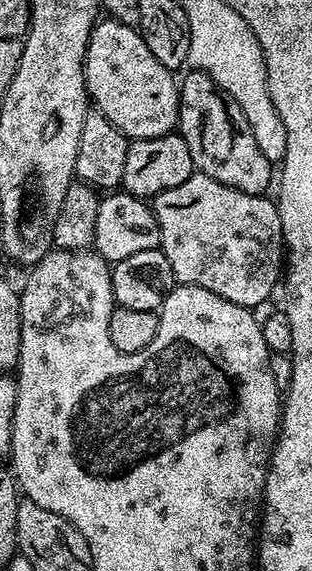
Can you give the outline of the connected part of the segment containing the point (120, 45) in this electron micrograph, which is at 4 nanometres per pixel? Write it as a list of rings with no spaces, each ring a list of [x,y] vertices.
[[[100,19],[88,40],[84,56],[84,82],[91,104],[129,139],[154,139],[177,128],[180,90],[173,70],[162,67],[146,47],[139,28]]]

